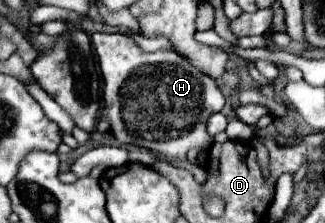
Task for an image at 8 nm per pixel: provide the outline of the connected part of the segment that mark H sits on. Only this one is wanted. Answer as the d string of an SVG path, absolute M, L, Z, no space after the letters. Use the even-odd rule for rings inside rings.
M95 32L91 40L103 74L103 116L109 118L119 142L149 148L167 162L189 160L187 152L191 148L201 152L213 144L213 136L207 132L207 120L211 114L221 112L227 102L213 78L193 68L177 52L143 52L125 34Z

